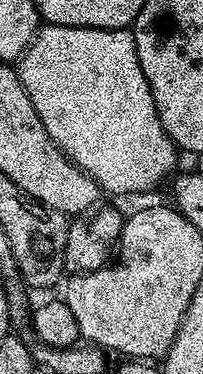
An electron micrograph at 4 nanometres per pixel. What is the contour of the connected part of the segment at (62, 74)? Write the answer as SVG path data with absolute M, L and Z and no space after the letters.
M40 26L35 38L17 60L19 80L41 117L41 125L75 166L111 195L139 195L151 191L175 167L177 148L165 133L153 105L153 93L137 61L135 36L130 30L106 31L96 27Z

